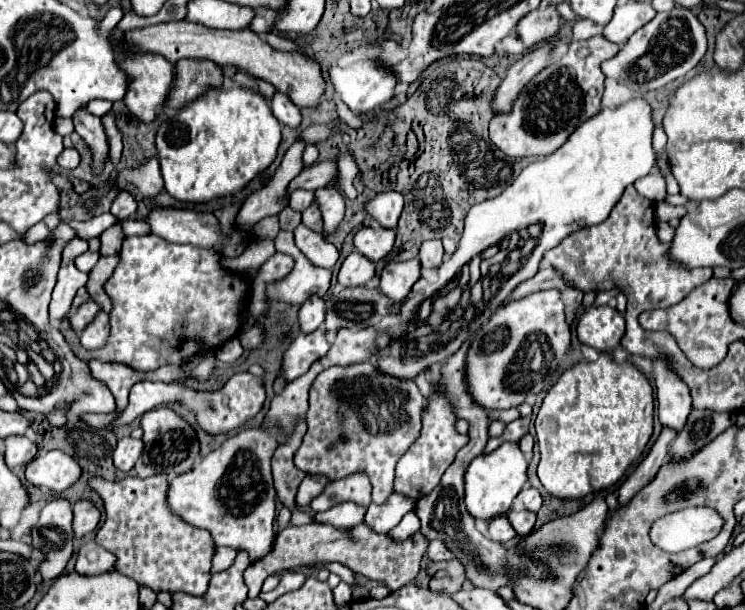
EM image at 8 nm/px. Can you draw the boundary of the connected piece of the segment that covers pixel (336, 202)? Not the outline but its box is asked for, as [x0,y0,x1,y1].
[315,187,345,237]

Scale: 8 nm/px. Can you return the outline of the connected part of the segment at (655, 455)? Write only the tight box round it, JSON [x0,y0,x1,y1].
[619,427,677,505]

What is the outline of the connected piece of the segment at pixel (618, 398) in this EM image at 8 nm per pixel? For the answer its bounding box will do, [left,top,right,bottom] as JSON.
[535,351,655,499]

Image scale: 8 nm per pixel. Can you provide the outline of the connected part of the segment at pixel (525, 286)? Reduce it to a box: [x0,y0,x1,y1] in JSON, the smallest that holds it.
[509,265,569,301]

